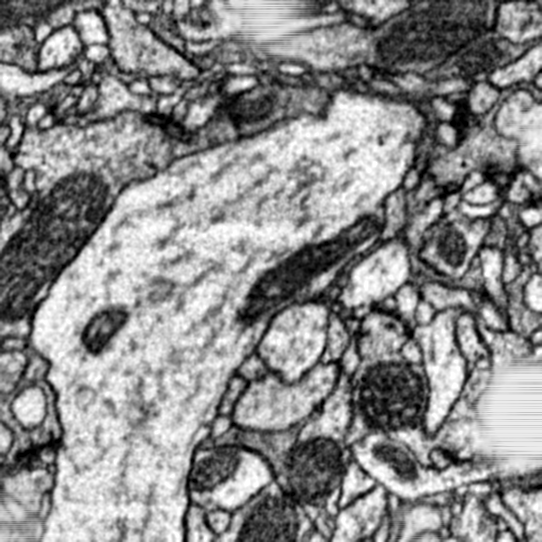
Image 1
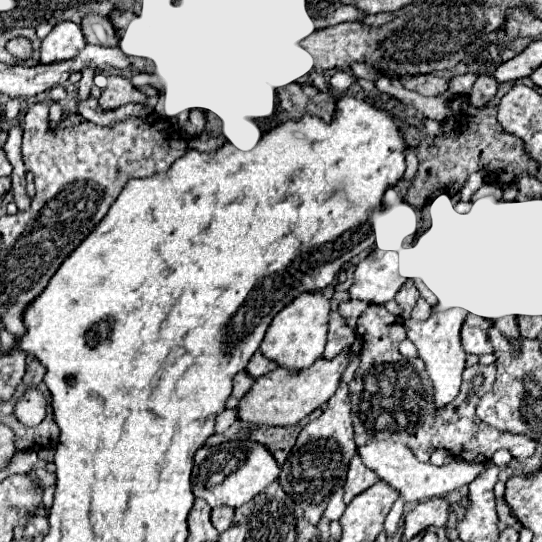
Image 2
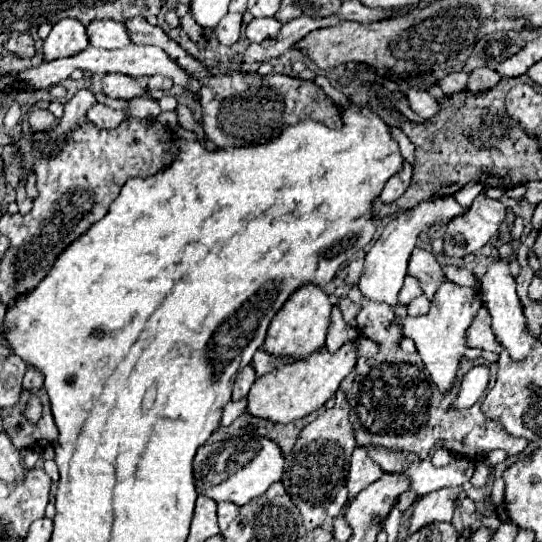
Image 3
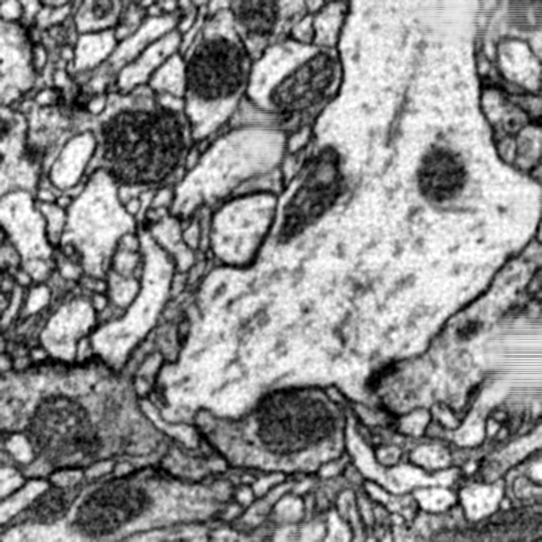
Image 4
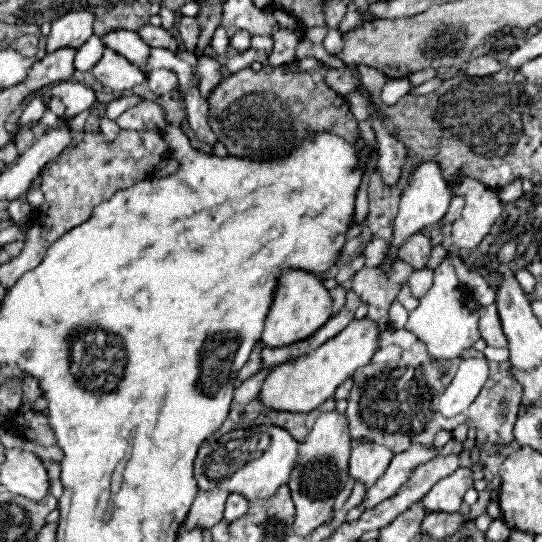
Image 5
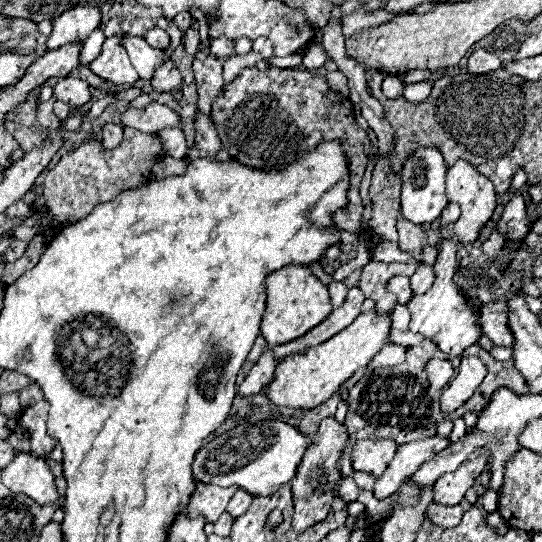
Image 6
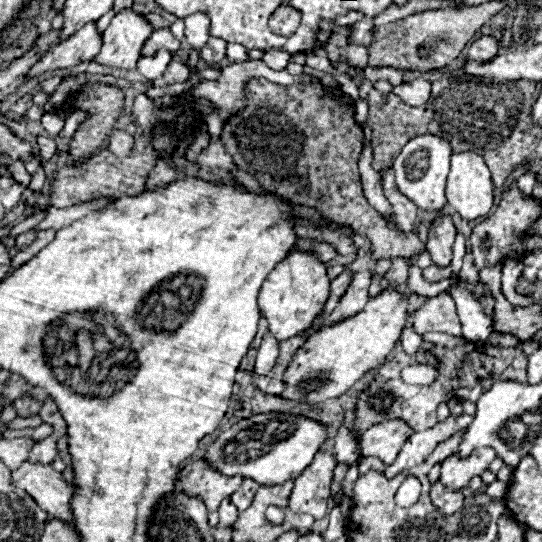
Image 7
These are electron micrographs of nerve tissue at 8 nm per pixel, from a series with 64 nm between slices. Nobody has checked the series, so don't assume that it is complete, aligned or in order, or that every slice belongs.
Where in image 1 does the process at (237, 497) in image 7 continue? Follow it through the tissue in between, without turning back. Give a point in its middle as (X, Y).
(219, 521)

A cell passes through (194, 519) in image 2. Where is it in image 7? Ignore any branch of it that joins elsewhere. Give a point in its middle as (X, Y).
(195, 480)

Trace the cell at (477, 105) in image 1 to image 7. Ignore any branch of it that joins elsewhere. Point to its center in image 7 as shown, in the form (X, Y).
(485, 48)

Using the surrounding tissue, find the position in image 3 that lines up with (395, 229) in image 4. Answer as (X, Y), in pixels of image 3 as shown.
(146, 309)

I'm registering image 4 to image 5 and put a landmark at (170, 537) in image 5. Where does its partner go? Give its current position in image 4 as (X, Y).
(363, 2)

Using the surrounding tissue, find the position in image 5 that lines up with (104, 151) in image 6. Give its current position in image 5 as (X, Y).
(104, 151)

